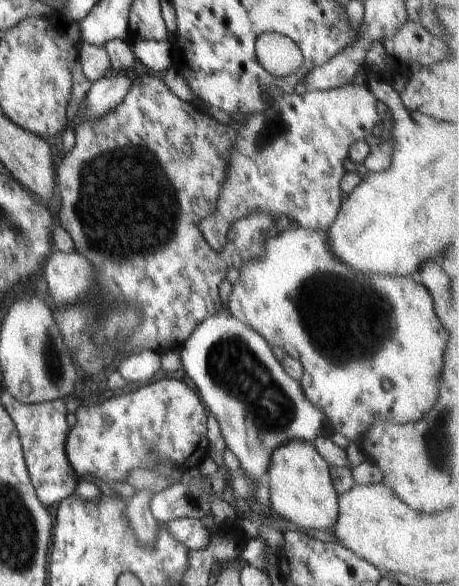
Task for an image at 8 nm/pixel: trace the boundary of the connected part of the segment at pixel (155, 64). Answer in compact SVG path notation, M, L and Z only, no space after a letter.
M147 41L139 44L129 43L135 58L147 65L151 65L155 72L165 72L174 65L174 52L171 41Z

